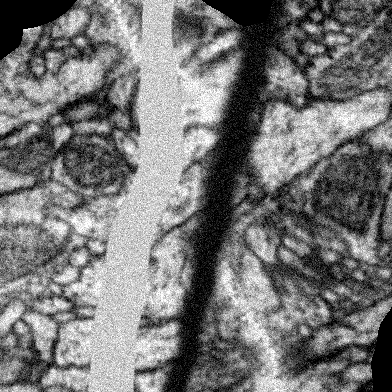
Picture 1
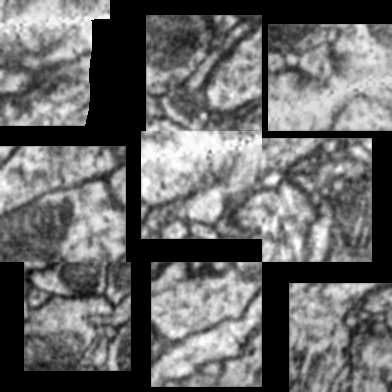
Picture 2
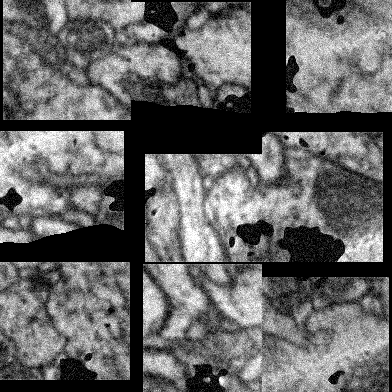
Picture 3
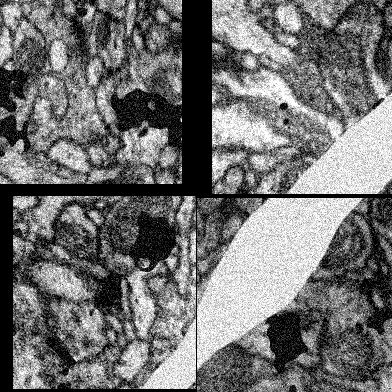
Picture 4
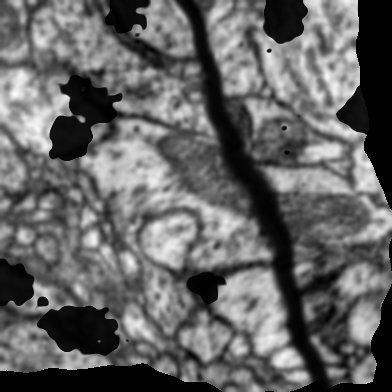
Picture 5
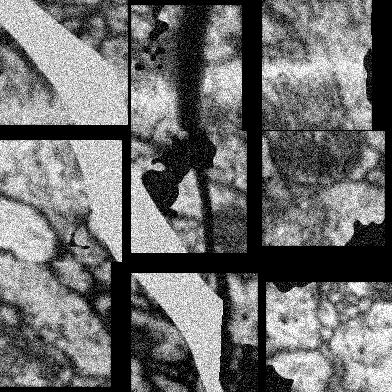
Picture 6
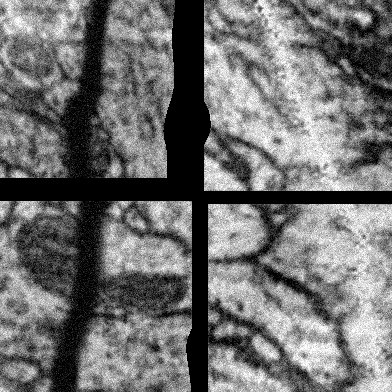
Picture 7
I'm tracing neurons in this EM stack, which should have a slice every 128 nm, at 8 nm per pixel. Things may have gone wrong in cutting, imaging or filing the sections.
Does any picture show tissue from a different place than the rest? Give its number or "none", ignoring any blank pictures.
4

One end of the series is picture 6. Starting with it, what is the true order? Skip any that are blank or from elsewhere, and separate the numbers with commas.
6, 7, 3, 2, 5, 1

